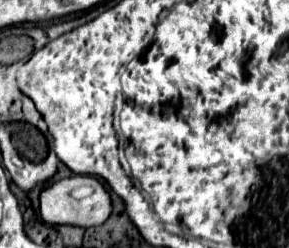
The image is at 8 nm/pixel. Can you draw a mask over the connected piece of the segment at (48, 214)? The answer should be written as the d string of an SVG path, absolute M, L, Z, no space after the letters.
M73 175L57 183L47 185L39 195L39 213L47 225L77 225L77 227L95 227L105 223L105 217L111 213L109 193L100 181L91 175Z

